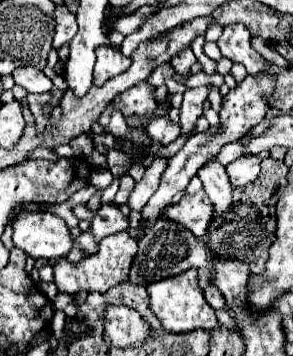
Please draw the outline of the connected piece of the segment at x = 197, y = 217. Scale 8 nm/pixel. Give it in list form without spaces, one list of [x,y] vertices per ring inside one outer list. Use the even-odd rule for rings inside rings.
[[[200,191],[192,197],[182,197],[182,201],[176,205],[170,205],[164,211],[164,217],[168,217],[170,221],[178,225],[184,225],[188,231],[192,231],[200,239],[206,235],[212,213],[214,213],[212,201],[208,201],[208,195]]]

